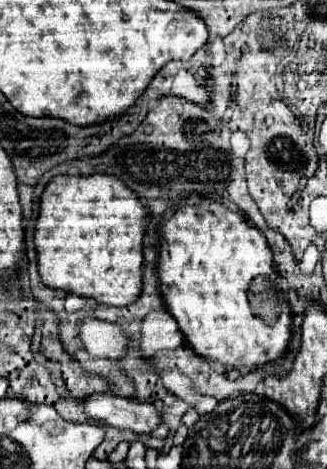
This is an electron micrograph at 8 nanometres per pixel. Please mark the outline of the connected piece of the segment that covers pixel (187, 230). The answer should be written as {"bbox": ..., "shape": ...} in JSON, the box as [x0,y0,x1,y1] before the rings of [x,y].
{"bbox":[158,199,292,369],"shape":[[[204,199],[200,205],[184,205],[172,215],[172,241],[160,239],[158,275],[166,309],[176,319],[188,345],[204,359],[220,361],[226,369],[260,367],[280,359],[292,339],[292,311],[278,285],[272,251],[266,237],[242,215],[228,211],[222,203]]]}

